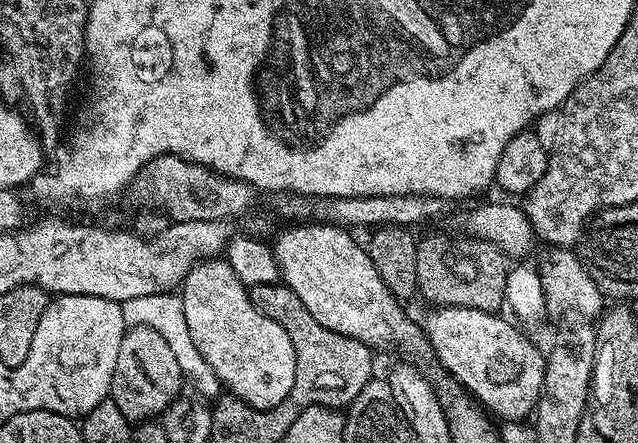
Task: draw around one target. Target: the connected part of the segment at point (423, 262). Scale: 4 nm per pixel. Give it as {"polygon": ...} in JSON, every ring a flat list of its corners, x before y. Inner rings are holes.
{"polygon":[[431,233,428,237,418,238,418,296,424,297,431,307,456,305,462,309,476,309,486,313,502,310,507,300,508,254,480,237,458,236]]}

